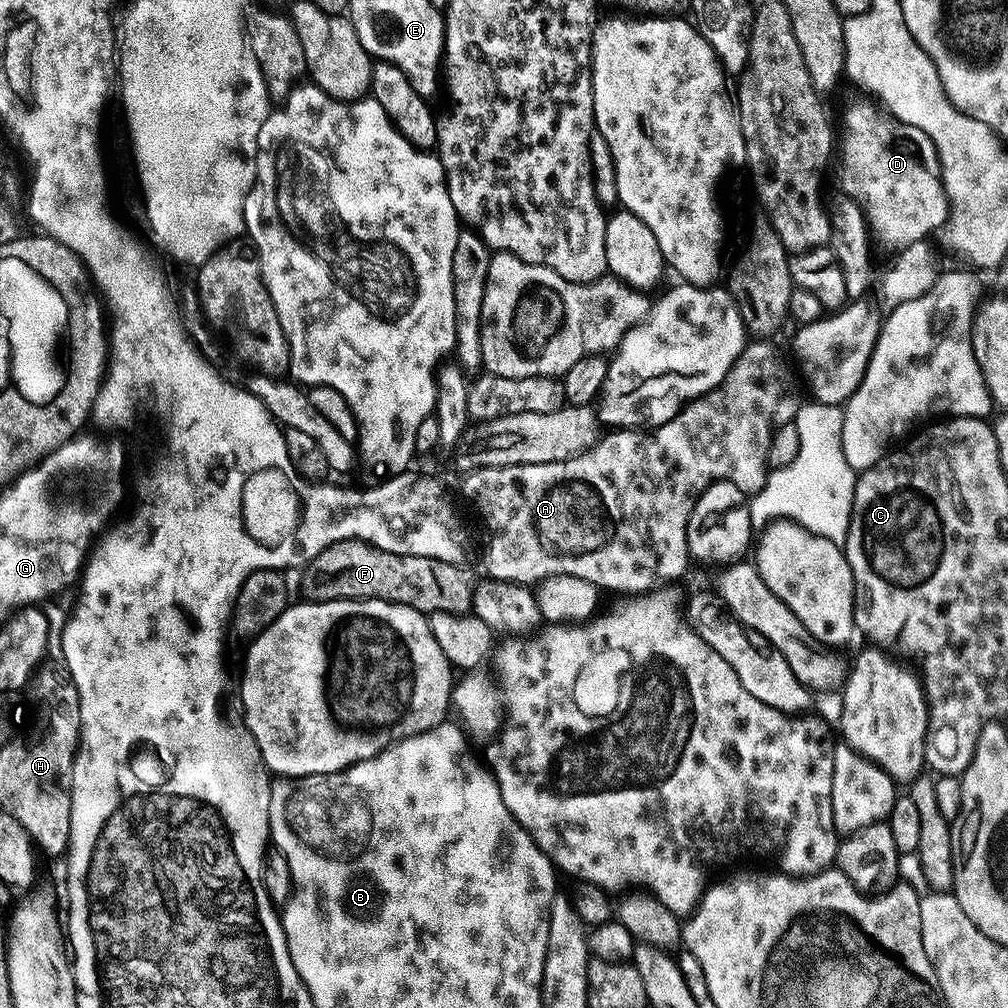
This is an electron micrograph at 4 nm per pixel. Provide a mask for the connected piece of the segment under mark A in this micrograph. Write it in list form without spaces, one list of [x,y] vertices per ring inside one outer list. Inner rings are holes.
[[[748,342],[745,343],[742,354],[734,362],[734,366],[730,366],[730,370],[726,374],[726,378],[721,384],[714,390],[710,390],[705,396],[700,396],[697,400],[689,400],[687,404],[681,408],[674,418],[670,418],[670,422],[666,422],[662,426],[653,428],[651,430],[612,430],[607,434],[609,436],[601,435],[597,439],[596,443],[592,447],[585,449],[584,452],[577,453],[576,456],[569,457],[568,460],[562,460],[560,462],[542,462],[541,464],[515,464],[514,466],[506,466],[505,468],[478,468],[475,472],[469,472],[463,477],[464,479],[464,496],[468,500],[473,500],[476,503],[478,511],[484,515],[484,520],[488,523],[488,528],[492,531],[492,537],[488,540],[488,553],[484,556],[484,564],[488,567],[486,570],[489,577],[493,577],[496,580],[508,580],[510,583],[522,584],[522,585],[533,585],[535,582],[543,580],[547,576],[557,576],[558,574],[566,574],[567,576],[573,576],[574,578],[582,578],[586,582],[596,585],[597,589],[604,590],[604,588],[610,588],[616,590],[622,594],[639,594],[641,592],[651,589],[653,586],[659,585],[661,582],[676,582],[680,575],[687,570],[688,564],[690,565],[690,557],[688,555],[688,539],[686,538],[686,530],[688,529],[688,523],[690,522],[690,514],[694,510],[694,506],[698,502],[698,498],[703,494],[704,491],[709,488],[711,484],[717,484],[719,480],[725,480],[730,482],[734,486],[738,486],[738,490],[742,490],[745,494],[755,494],[762,490],[762,486],[768,480],[769,467],[768,467],[768,451],[770,450],[770,438],[774,429],[782,424],[791,424],[796,419],[796,411],[799,410],[802,403],[802,397],[800,397],[801,385],[798,383],[797,373],[794,371],[793,365],[787,364],[784,361],[784,356],[779,352],[778,349],[772,345],[772,342]]]

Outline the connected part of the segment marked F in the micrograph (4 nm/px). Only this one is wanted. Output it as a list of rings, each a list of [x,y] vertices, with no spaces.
[[[343,540],[342,542],[334,542],[330,546],[326,546],[326,550],[322,550],[322,554],[318,554],[318,558],[314,558],[310,563],[304,565],[300,576],[300,592],[305,601],[319,602],[321,600],[385,600],[386,602],[394,602],[402,606],[410,606],[414,610],[425,614],[431,614],[436,611],[446,611],[455,614],[464,614],[472,607],[472,590],[473,579],[469,579],[464,573],[465,569],[458,564],[451,564],[450,562],[438,562],[430,558],[422,558],[421,556],[399,556],[398,554],[390,554],[390,550],[378,550],[378,546],[367,544],[361,540]]]

